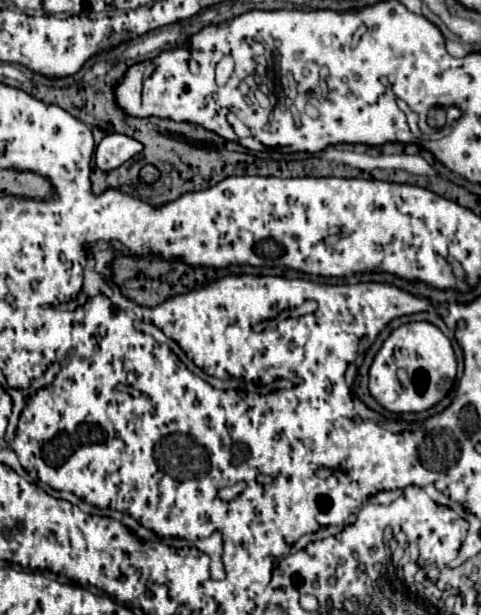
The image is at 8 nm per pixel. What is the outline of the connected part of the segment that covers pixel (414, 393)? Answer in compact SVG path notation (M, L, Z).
M406 323L390 333L370 367L370 393L392 413L422 413L454 387L456 357L450 339L432 323Z

